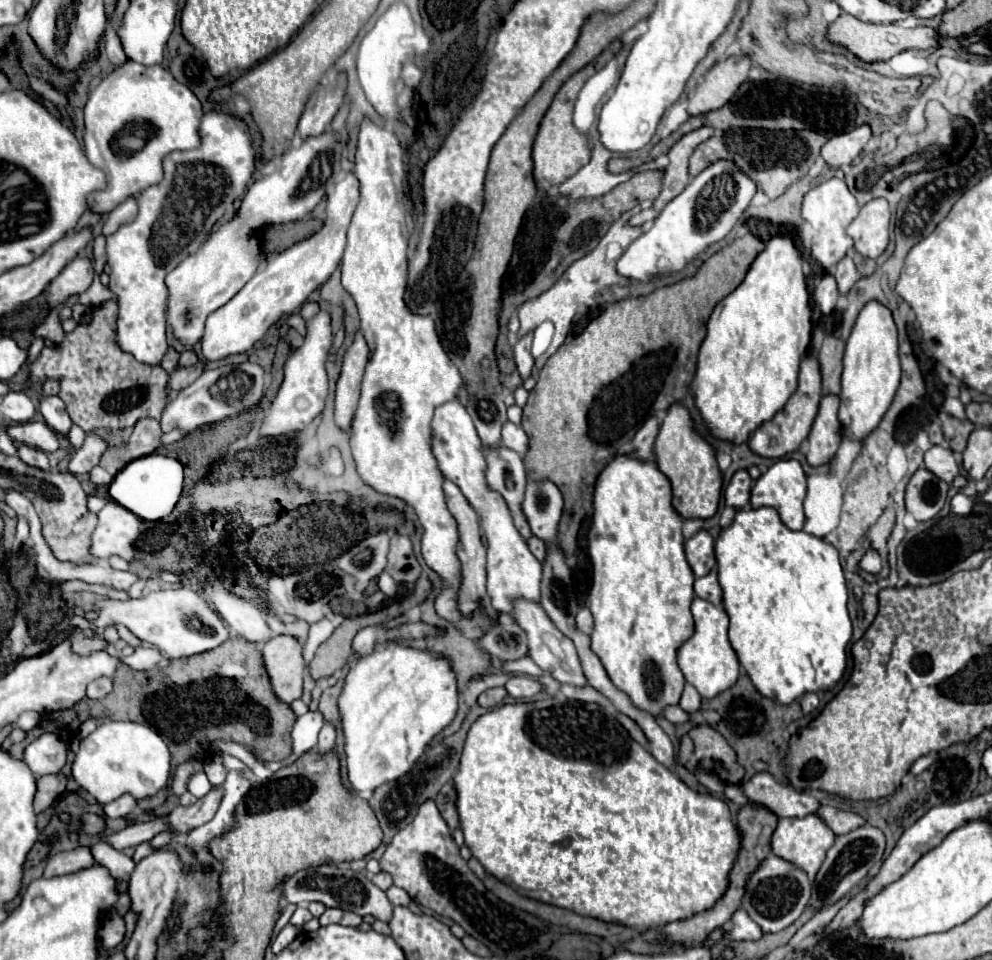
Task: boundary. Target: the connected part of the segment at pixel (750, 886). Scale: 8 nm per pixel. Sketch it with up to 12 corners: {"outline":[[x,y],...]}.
{"outline":[[770,855],[748,877],[742,909],[778,933],[810,901],[808,875]]}

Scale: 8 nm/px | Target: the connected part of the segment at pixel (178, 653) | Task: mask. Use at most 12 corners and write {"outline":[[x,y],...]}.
{"outline":[[194,589],[104,599],[102,633],[122,623],[170,659],[216,649],[230,633]]}

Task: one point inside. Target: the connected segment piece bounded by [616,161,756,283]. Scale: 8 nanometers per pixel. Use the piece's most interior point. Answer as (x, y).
(704, 213)

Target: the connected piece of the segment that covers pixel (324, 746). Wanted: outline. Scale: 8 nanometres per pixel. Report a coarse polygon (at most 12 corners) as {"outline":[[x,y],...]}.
{"outline":[[324,725],[318,737],[316,753],[324,755],[334,749],[336,731]]}

